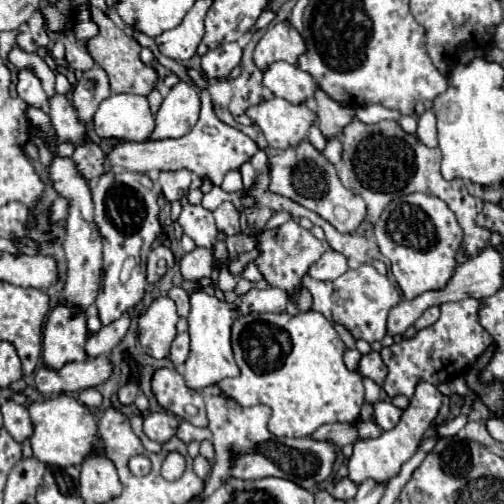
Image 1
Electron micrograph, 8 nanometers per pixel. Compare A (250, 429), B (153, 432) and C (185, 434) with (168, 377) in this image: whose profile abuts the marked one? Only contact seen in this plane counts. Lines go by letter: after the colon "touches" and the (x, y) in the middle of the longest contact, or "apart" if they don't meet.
A: touches (205, 410)
B: touches (173, 414)
C: touches (192, 424)

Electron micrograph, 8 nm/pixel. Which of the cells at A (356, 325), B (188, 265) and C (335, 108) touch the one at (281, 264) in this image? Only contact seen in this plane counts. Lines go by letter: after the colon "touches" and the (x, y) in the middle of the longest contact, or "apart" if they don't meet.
A: touches (301, 280)
B: apart
C: apart

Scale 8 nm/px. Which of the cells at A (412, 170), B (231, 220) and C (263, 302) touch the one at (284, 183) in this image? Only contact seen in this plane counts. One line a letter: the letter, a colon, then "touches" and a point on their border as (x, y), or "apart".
A: touches (352, 192)
B: apart
C: apart

